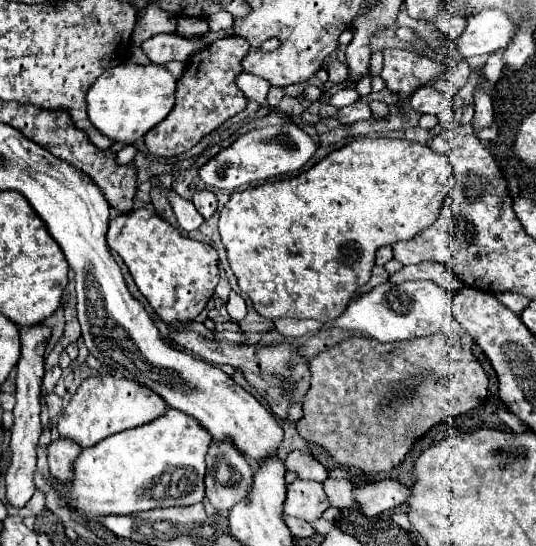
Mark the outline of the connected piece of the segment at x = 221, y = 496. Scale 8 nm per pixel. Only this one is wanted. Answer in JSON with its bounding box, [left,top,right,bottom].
[206,437,252,513]

